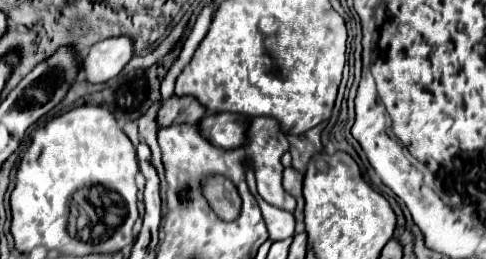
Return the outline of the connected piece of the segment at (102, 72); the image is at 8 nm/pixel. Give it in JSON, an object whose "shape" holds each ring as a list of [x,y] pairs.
{"shape":[[[113,37],[95,43],[89,53],[81,55],[81,73],[89,83],[105,83],[119,75],[131,59],[131,39]]]}

